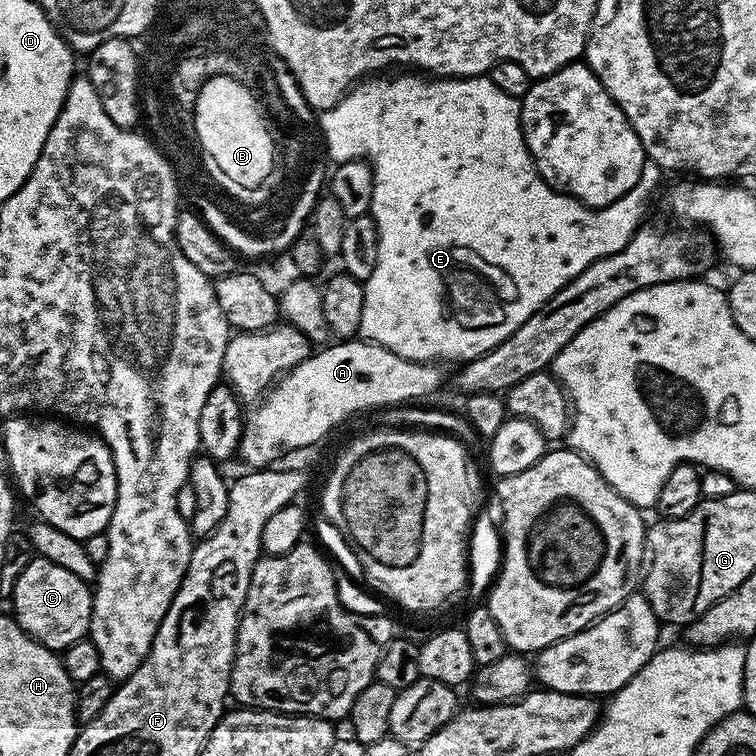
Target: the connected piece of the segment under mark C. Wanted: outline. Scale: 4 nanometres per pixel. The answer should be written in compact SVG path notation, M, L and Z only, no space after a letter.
M33 558L22 570L10 597L15 623L39 644L63 650L89 635L93 589L78 574L70 574L58 562Z

